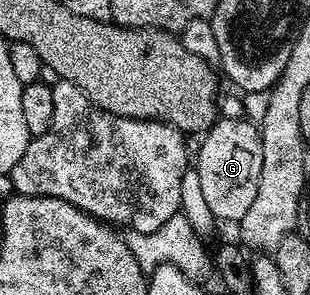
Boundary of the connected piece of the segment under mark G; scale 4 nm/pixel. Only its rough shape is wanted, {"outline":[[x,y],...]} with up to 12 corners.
{"outline":[[217,119],[194,167],[215,219],[239,222],[258,194],[255,123]]}

